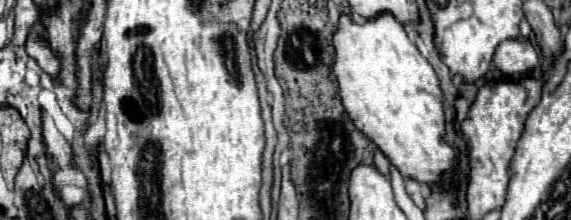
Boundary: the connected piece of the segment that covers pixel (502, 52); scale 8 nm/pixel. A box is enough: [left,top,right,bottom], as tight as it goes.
[494,39,538,77]

